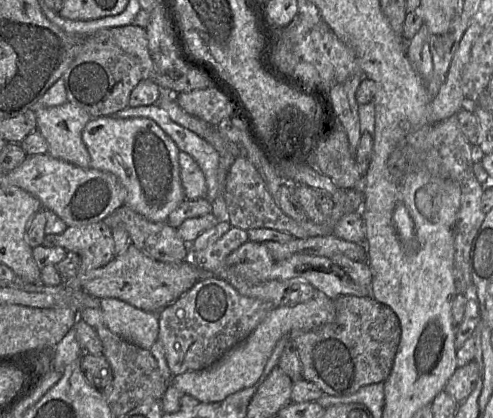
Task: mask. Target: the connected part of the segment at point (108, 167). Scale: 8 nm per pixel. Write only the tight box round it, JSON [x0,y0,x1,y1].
[82,116,185,222]

